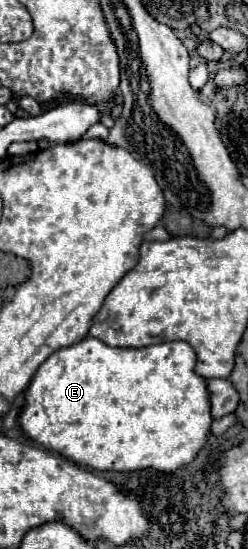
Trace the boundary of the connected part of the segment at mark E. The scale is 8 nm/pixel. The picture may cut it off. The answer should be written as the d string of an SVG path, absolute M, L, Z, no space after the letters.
M87 335L83 341L71 345L71 347L63 347L59 351L55 351L35 373L33 381L29 383L27 391L25 391L25 405L19 413L19 425L23 429L23 433L37 445L45 447L47 451L59 453L63 457L67 457L69 461L77 463L77 465L85 465L91 469L99 469L99 471L141 471L141 469L157 469L157 471L177 471L179 467L191 463L195 459L195 455L199 453L199 449L205 445L213 417L211 417L211 405L209 405L209 393L207 393L207 385L205 379L199 377L195 371L195 351L189 343L185 341L171 341L171 343L159 343L159 345L149 345L149 347L141 347L141 349L121 349L121 347L109 347L107 343Z

